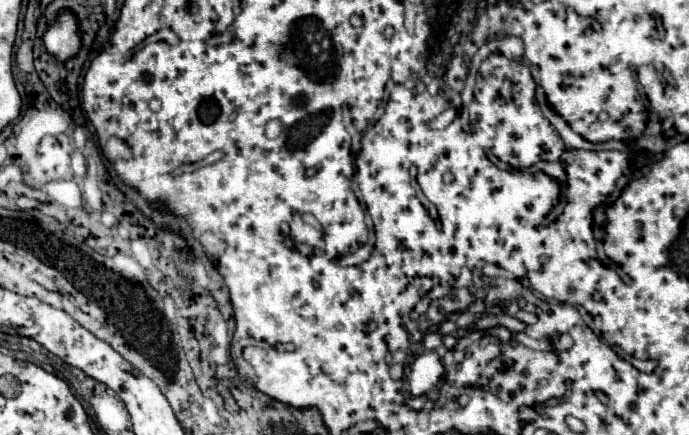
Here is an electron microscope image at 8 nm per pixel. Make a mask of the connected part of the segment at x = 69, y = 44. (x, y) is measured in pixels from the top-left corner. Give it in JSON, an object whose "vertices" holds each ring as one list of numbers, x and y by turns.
{"vertices":[[62,11,58,15,56,25,52,25,44,35,44,45,48,53,52,53,58,61,66,61,74,57,80,49,80,31,78,19,70,11]]}

